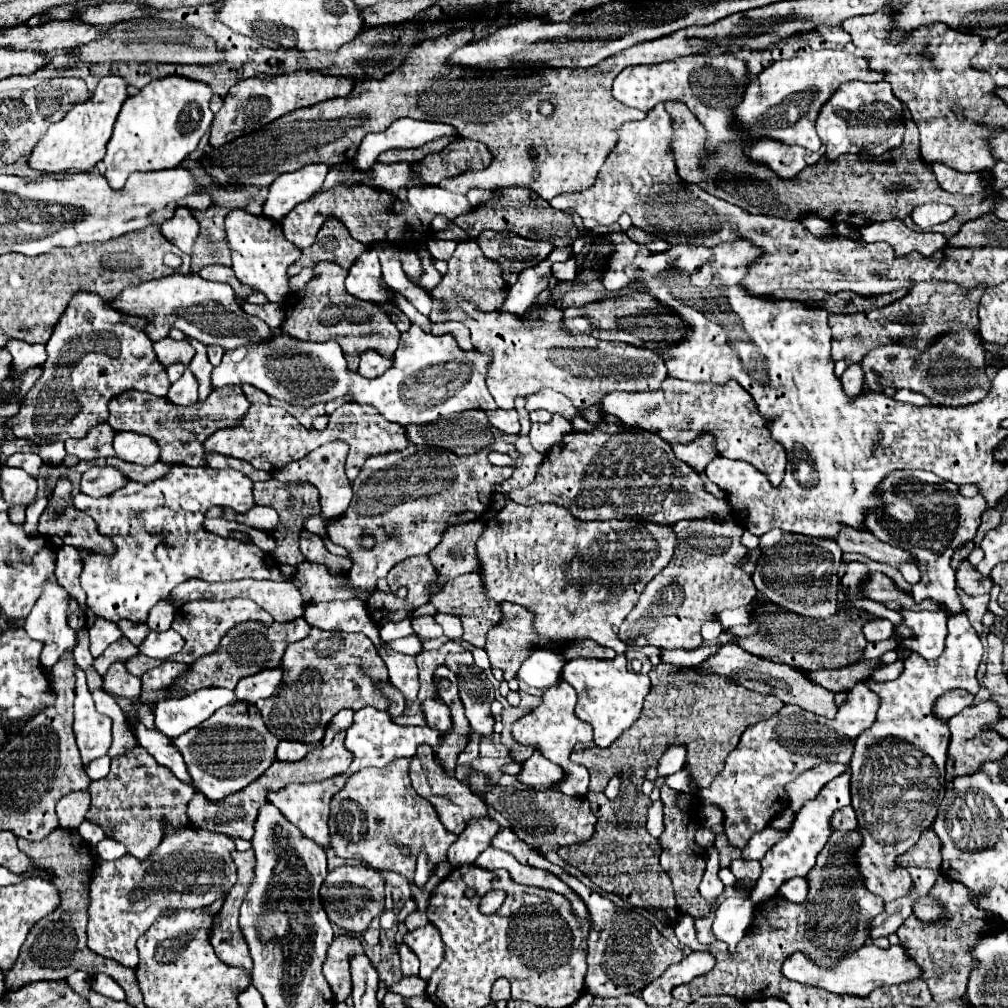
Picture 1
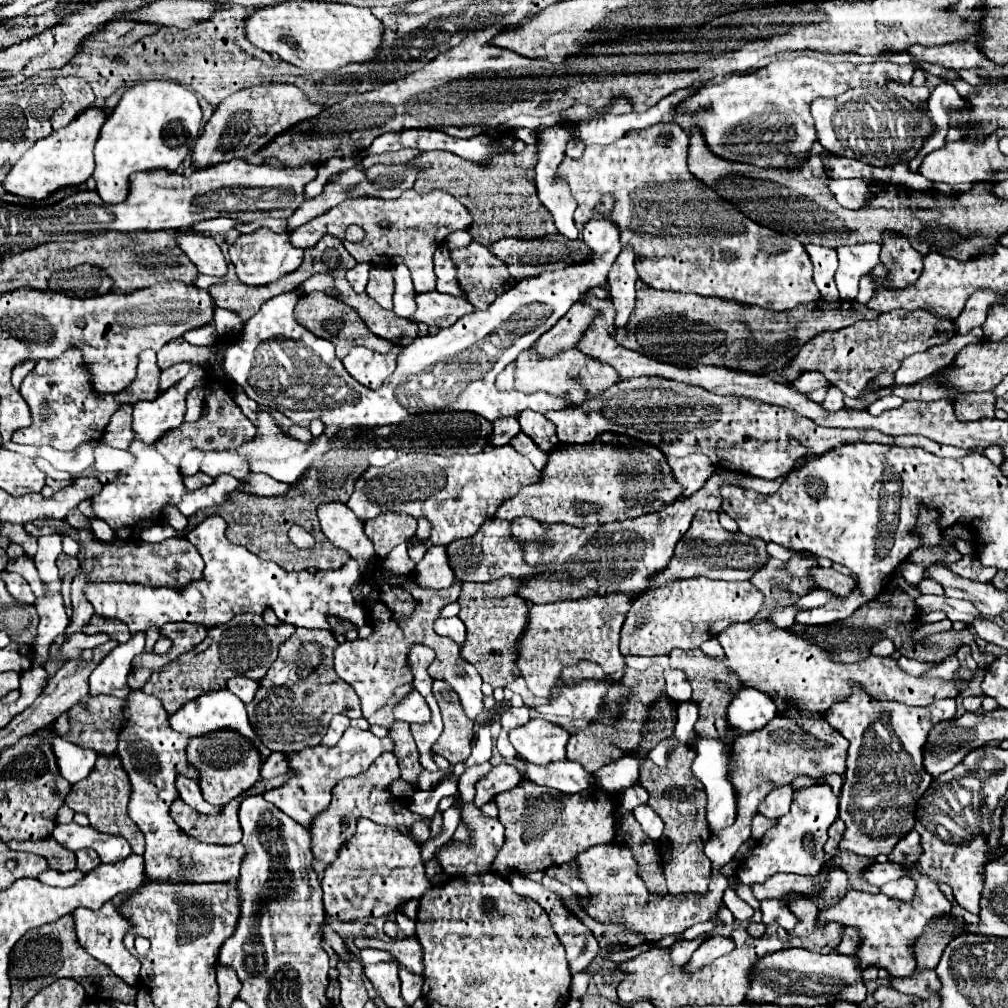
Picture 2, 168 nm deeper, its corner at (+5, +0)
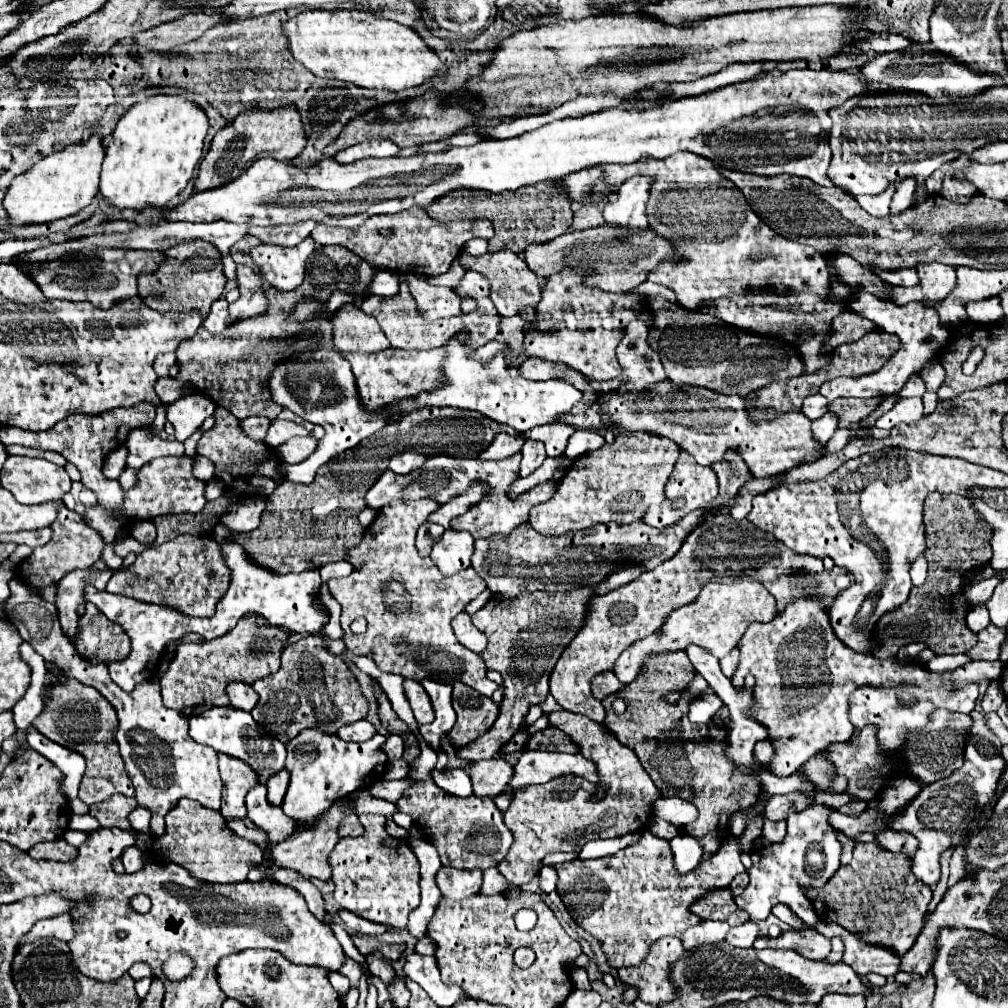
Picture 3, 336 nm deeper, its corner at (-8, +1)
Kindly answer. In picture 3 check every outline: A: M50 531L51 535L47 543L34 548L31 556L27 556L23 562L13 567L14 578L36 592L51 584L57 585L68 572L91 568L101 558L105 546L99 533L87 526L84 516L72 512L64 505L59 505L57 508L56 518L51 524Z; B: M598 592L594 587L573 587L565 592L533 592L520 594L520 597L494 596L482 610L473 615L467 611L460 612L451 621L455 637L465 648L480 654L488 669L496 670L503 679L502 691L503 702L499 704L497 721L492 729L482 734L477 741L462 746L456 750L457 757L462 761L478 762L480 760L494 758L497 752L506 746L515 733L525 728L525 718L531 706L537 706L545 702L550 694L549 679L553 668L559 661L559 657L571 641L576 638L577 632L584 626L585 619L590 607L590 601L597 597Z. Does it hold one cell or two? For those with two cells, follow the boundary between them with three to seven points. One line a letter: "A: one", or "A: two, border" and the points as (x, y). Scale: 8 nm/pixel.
A: one
B: two, border (471, 615), (470, 620), (487, 638), (486, 646), (480, 654)

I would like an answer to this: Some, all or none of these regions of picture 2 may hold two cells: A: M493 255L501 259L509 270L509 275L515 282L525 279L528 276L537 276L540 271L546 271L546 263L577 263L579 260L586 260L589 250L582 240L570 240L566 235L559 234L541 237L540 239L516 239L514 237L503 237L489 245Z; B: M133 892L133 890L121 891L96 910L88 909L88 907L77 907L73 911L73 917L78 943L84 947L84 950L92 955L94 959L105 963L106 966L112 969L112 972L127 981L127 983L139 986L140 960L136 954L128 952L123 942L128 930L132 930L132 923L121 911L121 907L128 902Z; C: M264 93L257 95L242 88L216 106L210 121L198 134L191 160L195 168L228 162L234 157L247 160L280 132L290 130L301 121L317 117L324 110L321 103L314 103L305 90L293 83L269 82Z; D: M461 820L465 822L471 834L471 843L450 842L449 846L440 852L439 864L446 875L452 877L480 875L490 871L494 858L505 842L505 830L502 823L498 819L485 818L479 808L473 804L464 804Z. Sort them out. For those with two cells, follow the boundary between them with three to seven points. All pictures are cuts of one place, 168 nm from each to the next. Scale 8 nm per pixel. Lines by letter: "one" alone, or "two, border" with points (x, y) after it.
A: one
B: one
C: one
D: one

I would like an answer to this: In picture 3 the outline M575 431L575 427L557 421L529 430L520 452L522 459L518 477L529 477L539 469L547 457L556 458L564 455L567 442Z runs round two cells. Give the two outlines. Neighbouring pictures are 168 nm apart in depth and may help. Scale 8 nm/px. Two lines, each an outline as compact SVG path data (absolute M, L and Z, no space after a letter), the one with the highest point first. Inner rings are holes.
M555 421L555 423L536 426L529 430L526 439L541 442L545 447L547 457L556 458L564 455L567 442L575 431L575 427Z
M526 439L521 449L522 459L519 465L518 477L529 477L544 463L547 458L544 445L539 441Z

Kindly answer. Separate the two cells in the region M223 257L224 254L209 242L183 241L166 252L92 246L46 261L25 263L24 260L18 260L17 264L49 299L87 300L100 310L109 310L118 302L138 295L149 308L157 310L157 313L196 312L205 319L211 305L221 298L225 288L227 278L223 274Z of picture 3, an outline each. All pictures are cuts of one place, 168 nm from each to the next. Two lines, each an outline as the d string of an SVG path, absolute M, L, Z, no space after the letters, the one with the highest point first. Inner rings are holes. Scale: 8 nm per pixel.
M183 241L180 245L173 246L166 250L166 261L159 267L159 270L153 274L142 274L138 277L138 296L143 302L157 313L198 313L205 319L209 315L213 302L221 298L227 278L223 274L223 262L221 258L224 254L213 246L213 244L204 241Z
M92 246L77 251L67 252L54 259L25 263L18 260L17 264L37 284L41 293L49 299L87 300L100 310L109 310L118 302L138 295L138 277L142 274L153 274L166 261L166 253L162 251L147 251L140 249L122 249Z

